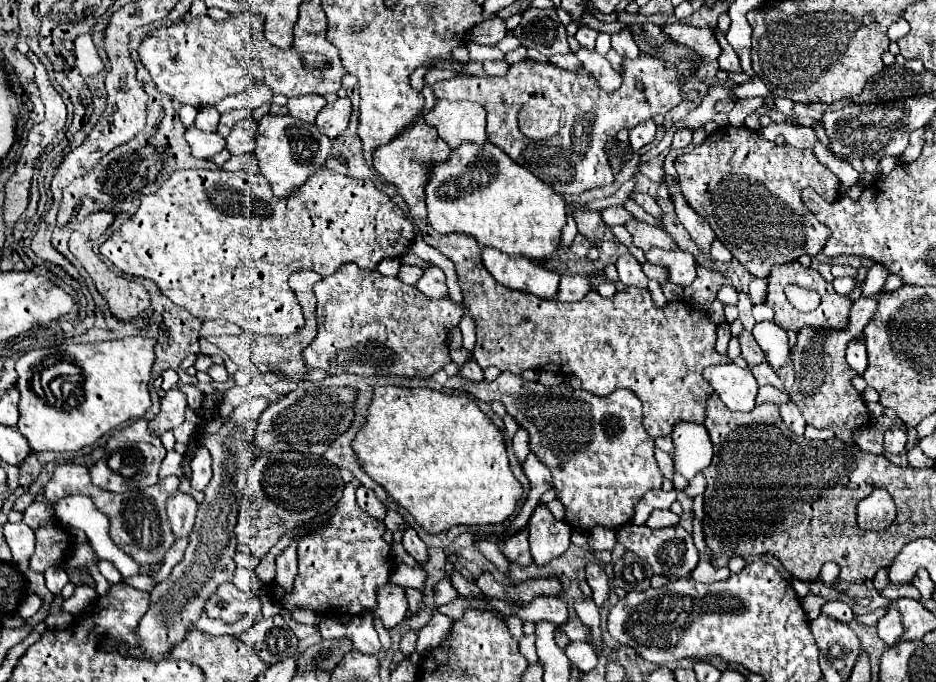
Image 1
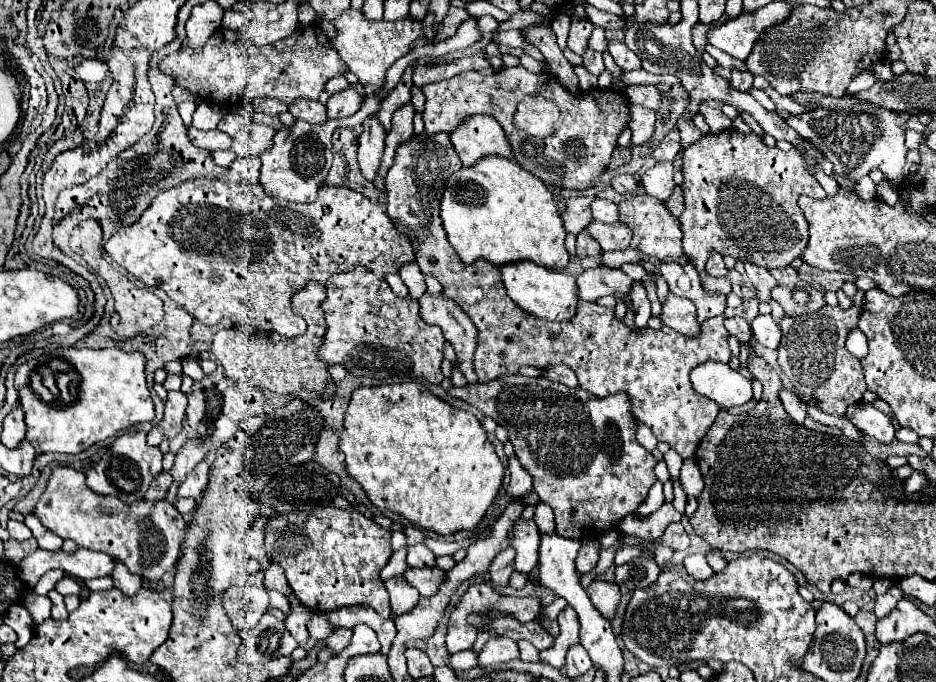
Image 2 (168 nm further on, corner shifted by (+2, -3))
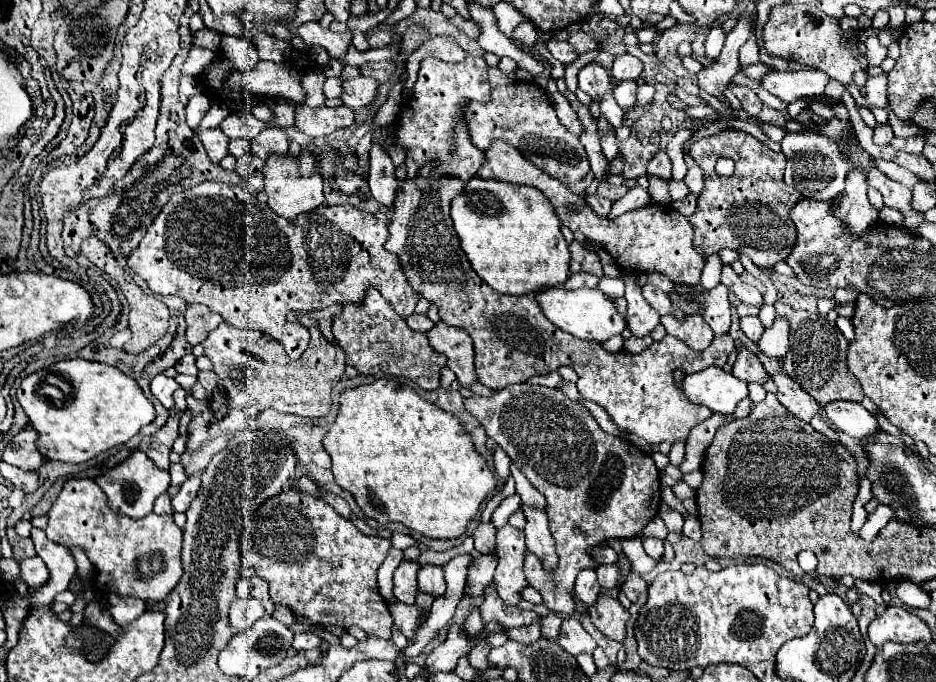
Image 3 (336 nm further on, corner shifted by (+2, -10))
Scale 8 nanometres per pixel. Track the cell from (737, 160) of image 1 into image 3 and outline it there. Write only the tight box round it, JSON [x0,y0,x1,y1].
[689,129,803,267]

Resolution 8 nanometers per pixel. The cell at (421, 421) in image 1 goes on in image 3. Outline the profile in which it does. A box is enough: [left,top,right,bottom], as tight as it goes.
[323,379,495,539]

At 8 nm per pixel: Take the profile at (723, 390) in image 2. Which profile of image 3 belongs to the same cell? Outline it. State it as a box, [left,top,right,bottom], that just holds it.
[681,367,747,413]

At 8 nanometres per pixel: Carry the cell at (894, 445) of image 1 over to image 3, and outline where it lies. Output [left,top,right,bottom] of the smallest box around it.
[823,401,879,439]

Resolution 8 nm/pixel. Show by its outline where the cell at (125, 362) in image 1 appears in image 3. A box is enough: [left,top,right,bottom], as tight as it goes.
[17,359,155,463]

